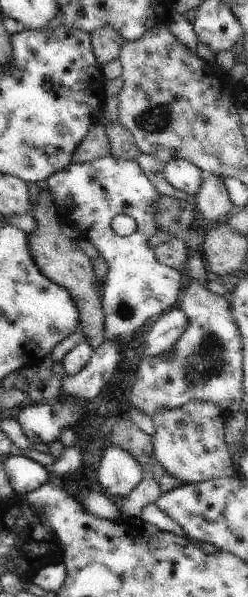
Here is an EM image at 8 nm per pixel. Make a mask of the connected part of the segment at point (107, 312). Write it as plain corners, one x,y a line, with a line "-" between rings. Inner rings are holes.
110,154
109,156
91,161
90,163
86,162
83,164
68,164
62,171
54,173
47,180
48,183
48,191
52,196
54,205
56,206
58,212
58,219
61,224
70,224
75,225
85,239
91,241
96,249
99,251
99,255
105,259
105,262
108,266
108,273
106,274
105,280
103,281
103,291
102,291
102,313
104,314
104,339
106,342
116,342
118,341
122,348
125,349
128,346
128,343
132,341
132,337
134,337
134,333
138,333
139,329
146,323
147,319
150,319
152,316
159,316
163,312
169,311
171,308
174,308
179,303
179,299
182,296
182,291
185,286
185,278
183,277
183,271
172,269
167,265
161,264
155,256
154,248
151,248
148,245
148,241
150,237
152,237
156,233
156,222
155,222
155,206
153,203
156,200
159,200
159,191
150,183
148,177
140,164
136,160
125,160
122,158
117,158
-
120,213
129,214
134,221
136,221
136,230
129,236
120,236
117,235
114,230
112,230
112,219
116,217
116,215

